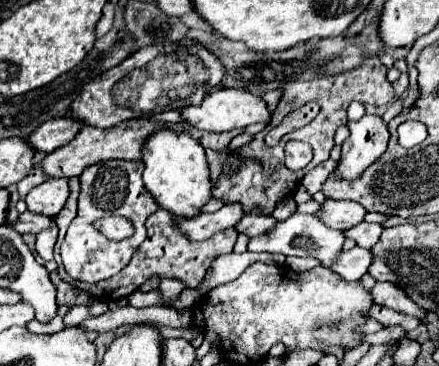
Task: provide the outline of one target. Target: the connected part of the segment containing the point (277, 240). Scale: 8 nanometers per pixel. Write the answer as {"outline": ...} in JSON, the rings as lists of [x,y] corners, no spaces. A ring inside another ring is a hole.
{"outline":[[[293,213],[289,219],[277,221],[267,233],[249,239],[249,251],[259,251],[259,253],[261,253],[261,251],[267,251],[267,253],[281,253],[281,255],[315,257],[315,259],[321,261],[323,267],[327,267],[327,265],[331,265],[331,261],[335,261],[335,257],[341,253],[343,241],[345,241],[345,237],[343,237],[341,231],[327,229],[317,217]]]}

